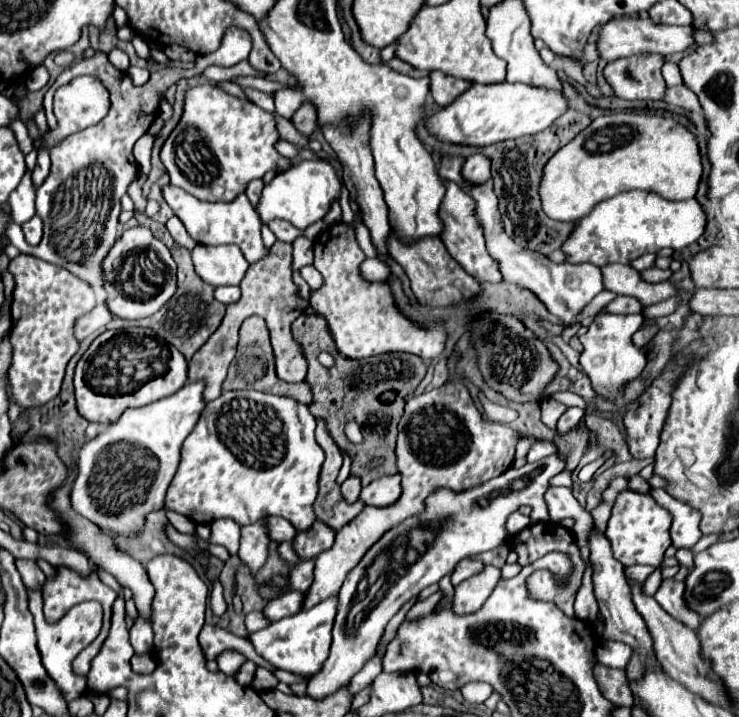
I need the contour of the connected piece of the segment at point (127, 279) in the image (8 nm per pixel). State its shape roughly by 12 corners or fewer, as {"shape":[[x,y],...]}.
{"shape":[[127,229],[103,261],[107,307],[143,319],[177,291],[169,249]]}

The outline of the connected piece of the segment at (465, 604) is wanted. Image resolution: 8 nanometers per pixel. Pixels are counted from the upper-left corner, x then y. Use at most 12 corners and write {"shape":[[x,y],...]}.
{"shape":[[493,565],[455,587],[455,611],[481,609],[501,579]]}

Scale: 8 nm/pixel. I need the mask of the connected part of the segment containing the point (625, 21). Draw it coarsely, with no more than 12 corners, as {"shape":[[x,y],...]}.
{"shape":[[617,17],[599,29],[601,61],[669,55],[693,45],[693,27]]}

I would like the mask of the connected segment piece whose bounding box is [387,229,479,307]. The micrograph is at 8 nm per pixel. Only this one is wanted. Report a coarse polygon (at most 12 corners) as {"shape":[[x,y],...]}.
{"shape":[[439,237],[401,245],[389,257],[403,267],[421,303],[447,307],[479,283],[449,257]]}

